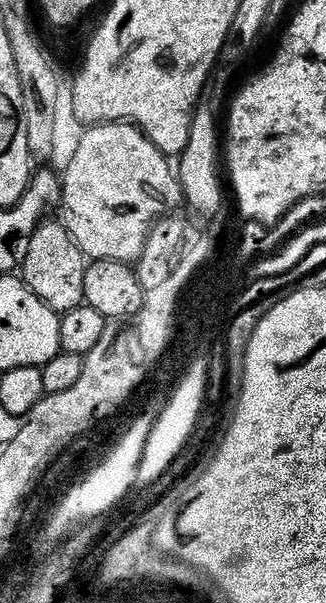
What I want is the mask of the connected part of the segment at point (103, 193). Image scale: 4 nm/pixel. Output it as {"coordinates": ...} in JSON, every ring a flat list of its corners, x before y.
{"coordinates":[[106,122,103,124,95,124,86,127,82,131,79,138,78,146,75,149,75,154,71,157,71,162,64,168,61,177,61,216,60,219,72,236,73,241,79,246,79,250,89,260,124,260,133,262,141,255,144,248,145,239,148,237,149,228,152,227,157,220,162,219,166,215,168,208,173,208,178,203,182,203,181,185,177,179,177,174,172,163,168,164,166,153,161,152,156,146,149,141,149,137,132,122]]}

